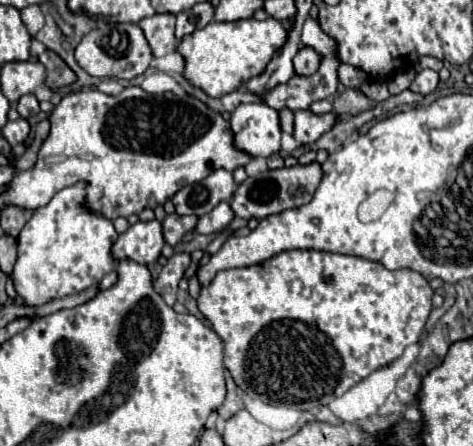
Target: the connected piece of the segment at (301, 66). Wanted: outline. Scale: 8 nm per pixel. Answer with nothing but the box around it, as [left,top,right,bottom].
[294,46,321,76]

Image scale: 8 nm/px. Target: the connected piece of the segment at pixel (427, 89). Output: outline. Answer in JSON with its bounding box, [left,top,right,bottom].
[410,70,438,96]

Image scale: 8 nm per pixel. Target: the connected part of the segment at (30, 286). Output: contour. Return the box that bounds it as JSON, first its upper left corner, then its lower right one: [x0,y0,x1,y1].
[12,182,118,306]

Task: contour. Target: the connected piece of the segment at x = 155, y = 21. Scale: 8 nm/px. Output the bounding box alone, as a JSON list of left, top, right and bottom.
[138,14,176,56]

